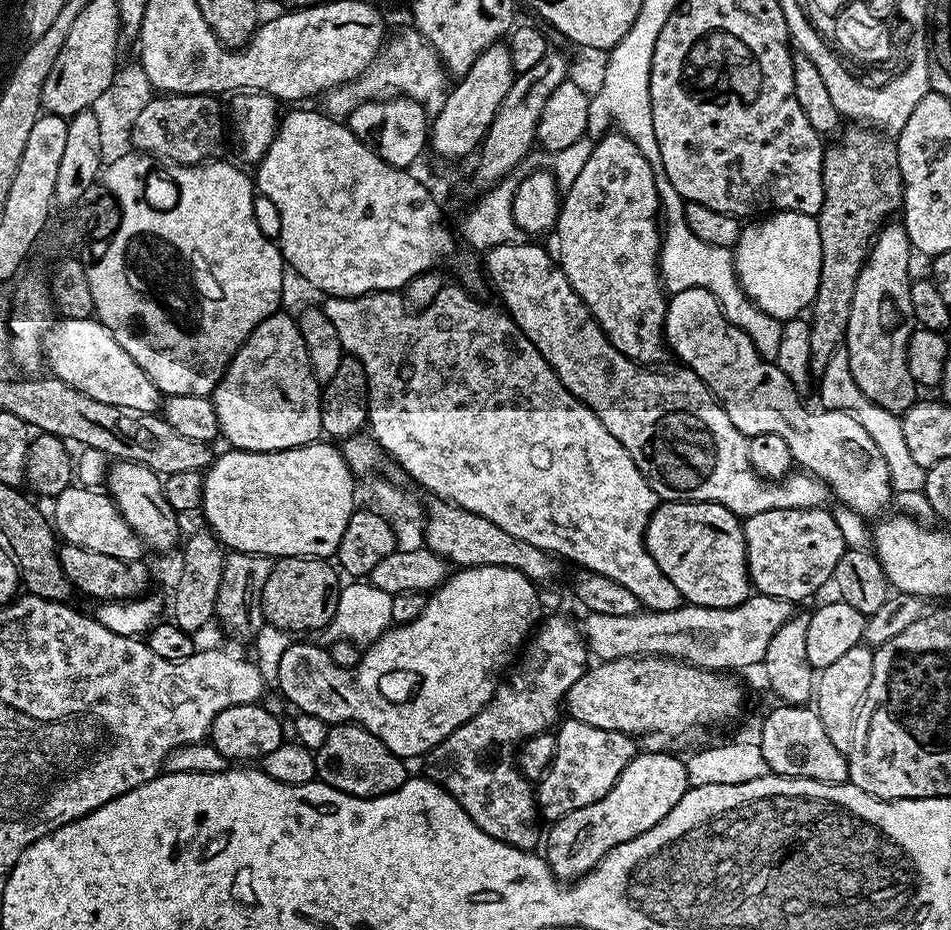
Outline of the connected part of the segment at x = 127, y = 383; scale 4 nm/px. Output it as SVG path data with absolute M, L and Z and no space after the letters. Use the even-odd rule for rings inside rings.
M64 318L55 323L44 336L44 358L47 367L52 367L50 372L53 377L68 383L74 390L97 399L98 402L109 403L110 406L135 414L155 413L161 407L162 394L154 386L154 382L144 373L142 366L138 366L138 362L134 362L134 358L130 358L130 354L126 354L126 350L122 350L118 342L114 342L114 334L110 334L107 326L95 318L87 320Z

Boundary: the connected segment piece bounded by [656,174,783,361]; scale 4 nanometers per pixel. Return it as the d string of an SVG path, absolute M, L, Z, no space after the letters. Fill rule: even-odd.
M660 174L656 177L656 185L660 195L662 220L666 225L662 232L660 246L660 274L665 289L669 293L680 292L680 294L687 293L690 288L710 290L710 294L714 294L714 298L718 298L728 321L742 329L766 359L775 361L782 339L781 321L775 320L770 314L762 311L744 293L744 288L736 277L733 253L729 249L710 246L706 242L702 242L702 238L690 234L690 226L684 220L686 202L680 197L678 190L674 190L672 183Z

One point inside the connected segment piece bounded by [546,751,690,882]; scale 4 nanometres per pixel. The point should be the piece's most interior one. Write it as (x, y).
(651, 784)

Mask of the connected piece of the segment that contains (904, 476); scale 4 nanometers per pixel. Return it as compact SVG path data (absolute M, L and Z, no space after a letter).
M837 350L830 358L830 362L826 362L826 370L819 373L818 380L820 380L819 407L849 412L860 423L862 430L866 430L866 434L874 438L874 446L878 446L888 467L893 489L897 493L919 493L924 487L926 469L918 466L918 462L914 462L914 457L910 455L910 449L906 446L906 434L902 434L901 417L890 410L882 410L882 406L870 402L870 398L866 398L866 394L858 390L858 382L854 382L854 374L850 374L847 351Z

